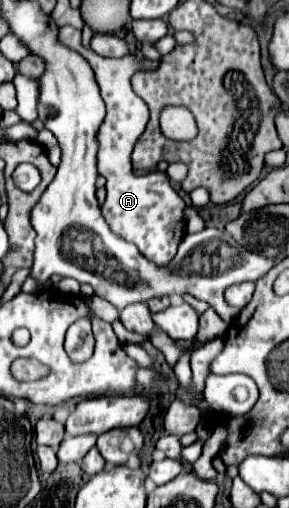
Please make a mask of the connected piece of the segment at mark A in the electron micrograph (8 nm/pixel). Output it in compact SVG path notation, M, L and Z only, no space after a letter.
M65 25L59 29L59 39L67 43L67 47L79 51L93 67L97 83L101 87L101 97L105 101L105 119L99 127L99 155L97 155L97 171L107 179L107 199L103 203L103 217L111 231L121 239L133 243L143 257L151 259L155 265L167 265L183 241L185 229L181 223L185 201L173 189L169 177L161 171L149 171L145 175L137 175L131 167L131 151L145 131L149 109L147 103L131 89L131 75L139 69L157 67L159 61L137 59L135 55L125 55L123 59L103 59L95 51L89 51L81 45L81 31Z

